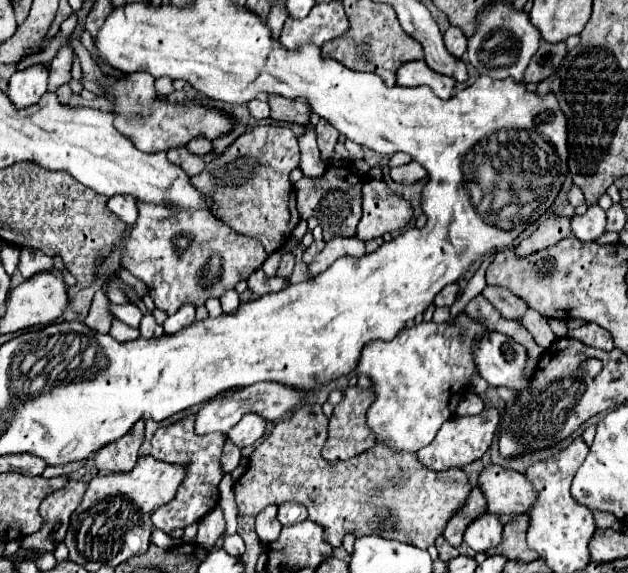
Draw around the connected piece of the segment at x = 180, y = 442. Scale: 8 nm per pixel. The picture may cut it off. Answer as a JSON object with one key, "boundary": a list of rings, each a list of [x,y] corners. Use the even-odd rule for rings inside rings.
{"boundary":[[[185,416],[183,420],[169,424],[165,428],[157,428],[153,438],[151,438],[151,454],[157,460],[169,462],[169,464],[179,464],[185,466],[185,478],[177,490],[177,496],[167,502],[165,506],[161,506],[155,514],[153,514],[153,526],[163,530],[165,534],[169,534],[175,528],[185,528],[193,522],[199,522],[205,512],[211,512],[217,502],[219,502],[219,482],[223,478],[221,474],[221,450],[225,444],[225,436],[219,432],[213,434],[205,434],[205,436],[197,436],[193,432],[193,416]]]}

